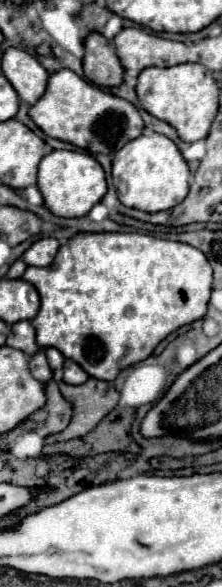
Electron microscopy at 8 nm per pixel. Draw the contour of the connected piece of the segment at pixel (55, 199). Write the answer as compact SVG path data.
M53 150L47 154L39 164L39 178L37 186L43 194L45 206L55 214L63 218L79 218L85 216L107 192L105 172L101 164L87 152L77 150Z

